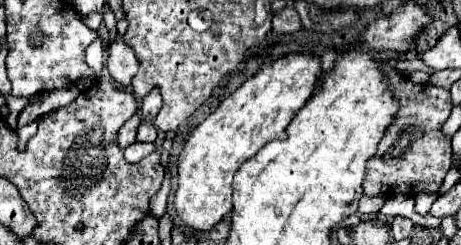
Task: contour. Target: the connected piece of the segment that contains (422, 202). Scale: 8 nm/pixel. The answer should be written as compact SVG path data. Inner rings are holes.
M438 190L436 192L418 192L414 196L414 200L416 200L416 212L420 216L426 216L430 212L430 208L432 208L436 198L438 198Z

